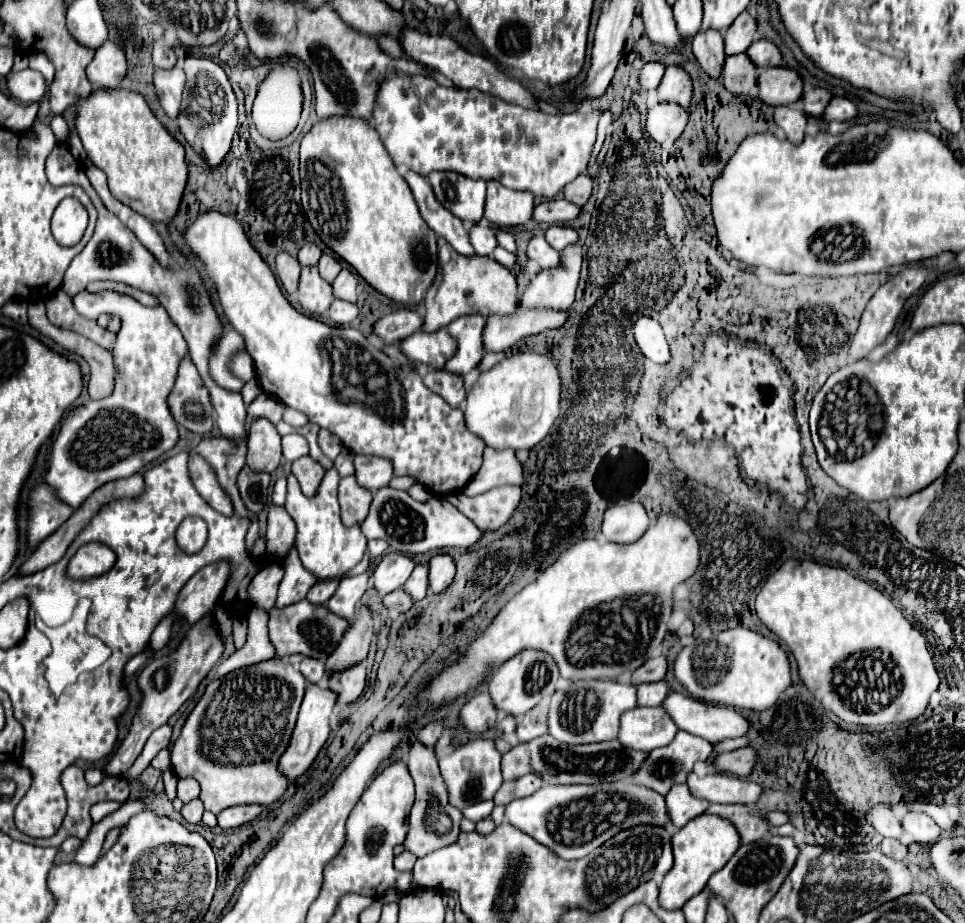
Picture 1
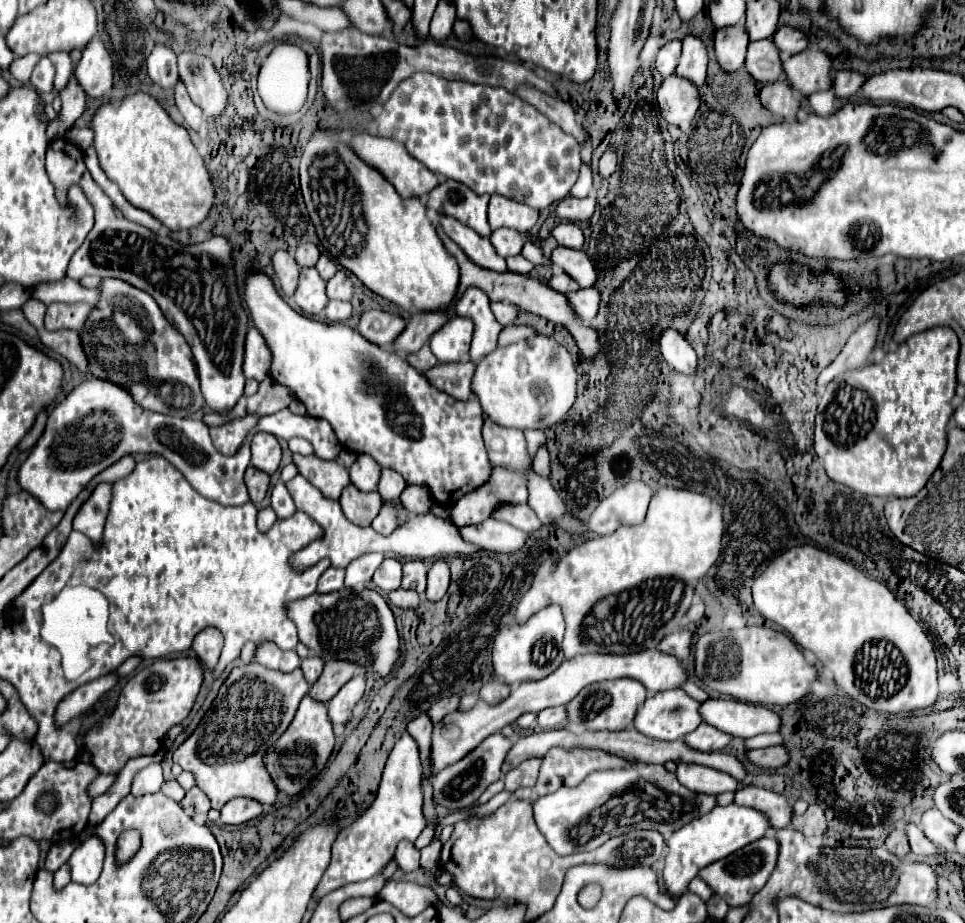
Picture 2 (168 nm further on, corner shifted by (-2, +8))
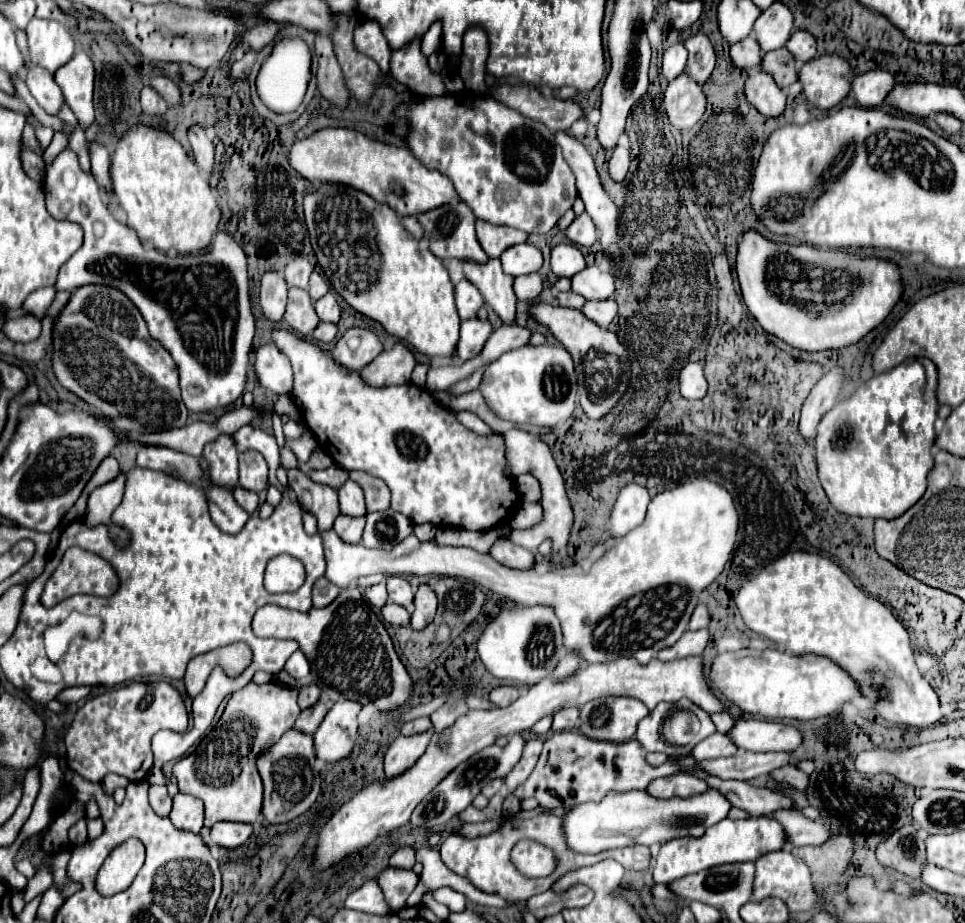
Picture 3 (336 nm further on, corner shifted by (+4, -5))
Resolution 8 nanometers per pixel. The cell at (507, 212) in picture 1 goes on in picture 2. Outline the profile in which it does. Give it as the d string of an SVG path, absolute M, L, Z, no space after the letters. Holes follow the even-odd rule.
M493 194L489 200L491 230L505 226L505 228L513 228L517 232L529 232L535 226L537 218L539 218L539 212L535 208L509 200L507 196Z

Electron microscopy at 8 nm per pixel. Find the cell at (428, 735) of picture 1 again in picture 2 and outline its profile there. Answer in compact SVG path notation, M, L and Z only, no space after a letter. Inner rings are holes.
M443 698L443 700L435 702L435 704L427 710L427 714L429 714L429 718L433 720L433 724L439 724L441 718L445 718L449 712L455 712L455 710L457 710L457 704L459 704L459 698Z

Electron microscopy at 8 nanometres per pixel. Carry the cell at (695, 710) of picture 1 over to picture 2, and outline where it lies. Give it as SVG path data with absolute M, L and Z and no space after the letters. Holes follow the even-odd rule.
M709 698L701 702L699 712L703 722L739 738L751 738L761 732L779 732L781 726L781 720L773 710L739 700Z

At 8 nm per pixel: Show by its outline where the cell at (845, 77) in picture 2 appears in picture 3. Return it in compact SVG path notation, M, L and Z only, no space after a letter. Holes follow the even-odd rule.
M873 69L853 79L851 91L861 107L879 107L887 99L887 93L895 85L895 79L885 69Z

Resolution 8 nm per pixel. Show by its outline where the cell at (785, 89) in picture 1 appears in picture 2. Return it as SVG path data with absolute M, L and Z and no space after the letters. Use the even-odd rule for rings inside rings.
M807 48L783 60L783 72L789 86L799 90L803 96L831 88L831 60L815 48Z

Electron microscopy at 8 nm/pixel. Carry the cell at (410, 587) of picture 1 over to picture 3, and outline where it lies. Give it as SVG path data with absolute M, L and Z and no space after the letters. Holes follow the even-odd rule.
M399 575L387 577L387 593L391 603L397 603L407 611L413 611L413 589L405 577Z

